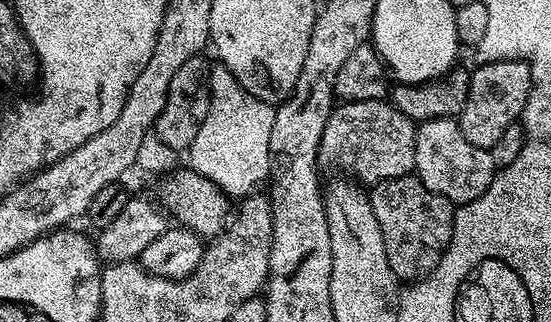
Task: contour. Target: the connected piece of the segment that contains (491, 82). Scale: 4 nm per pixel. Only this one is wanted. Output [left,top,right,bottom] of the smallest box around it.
[459,60,533,149]

